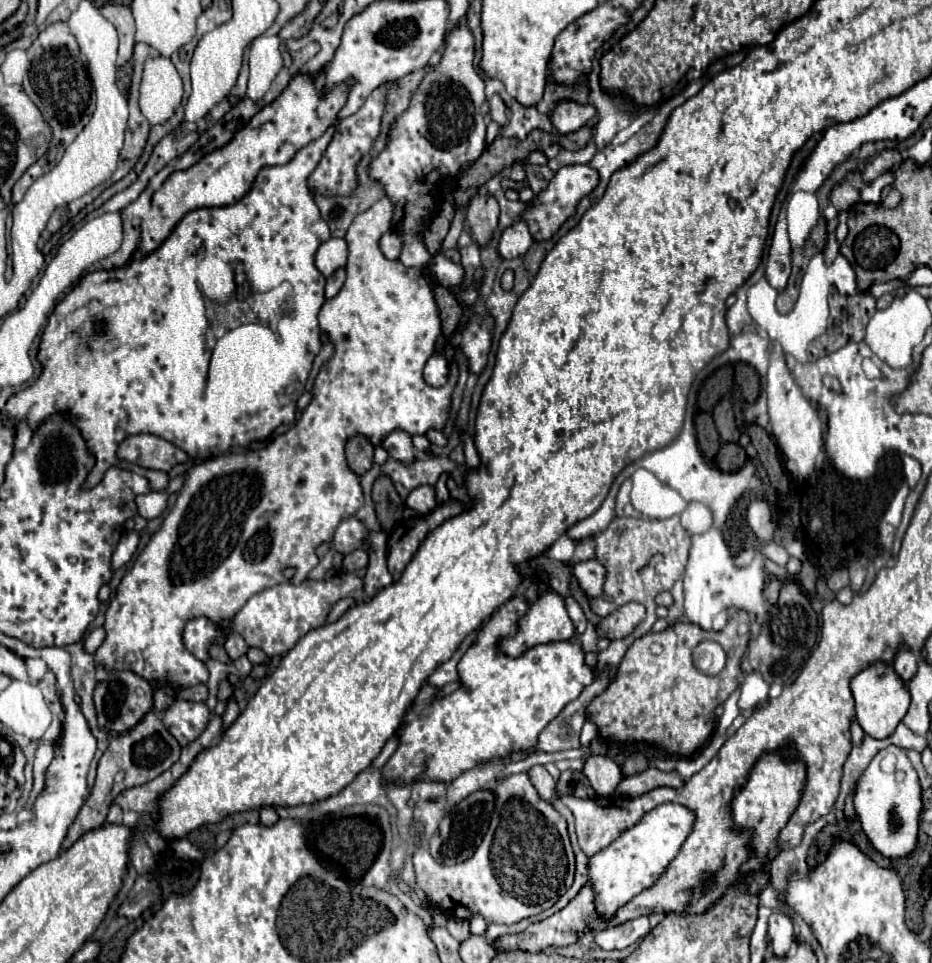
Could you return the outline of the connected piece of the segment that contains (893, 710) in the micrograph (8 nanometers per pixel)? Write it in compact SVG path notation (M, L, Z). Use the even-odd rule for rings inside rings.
M876 660L868 664L864 670L860 670L850 680L850 690L856 700L856 720L862 726L862 730L872 738L890 736L910 706L910 692L904 680L896 674L894 666L884 660Z

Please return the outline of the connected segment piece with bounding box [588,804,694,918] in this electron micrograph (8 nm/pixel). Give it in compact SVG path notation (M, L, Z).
M662 804L648 812L634 828L620 834L608 848L600 850L590 858L590 882L596 892L596 908L598 912L608 918L626 904L632 896L640 894L644 888L656 882L656 876L664 872L668 862L676 856L682 842L686 840L688 832L692 830L694 814L692 810L680 804Z

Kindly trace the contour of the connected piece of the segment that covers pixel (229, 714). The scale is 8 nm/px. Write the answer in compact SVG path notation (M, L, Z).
M234 700L227 702L226 712L224 712L224 716L222 716L222 734L230 728L230 724L238 718L238 714L240 714L240 712L240 707L236 702L234 702Z

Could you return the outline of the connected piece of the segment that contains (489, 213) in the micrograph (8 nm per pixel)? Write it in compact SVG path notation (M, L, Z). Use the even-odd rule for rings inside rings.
M474 194L468 208L468 226L472 230L472 238L480 244L486 246L496 224L498 224L498 202L492 194Z

